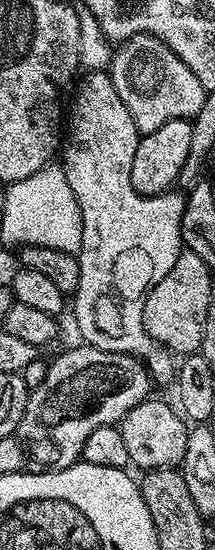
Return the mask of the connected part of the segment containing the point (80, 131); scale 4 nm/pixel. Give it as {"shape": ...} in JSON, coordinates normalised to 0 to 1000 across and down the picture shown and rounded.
{"shape":[[[409,129],[367,142],[353,171],[326,176],[326,204],[307,213],[307,247],[288,256],[288,305],[344,362],[363,362],[363,384],[381,391],[381,442],[363,473],[372,505],[363,522],[326,547],[326,569],[353,575],[367,618],[474,638],[530,638],[567,645],[642,649],[688,669],[688,678],[730,702],[795,702],[819,691],[823,651],[800,636],[707,618],[670,585],[670,553],[688,533],[772,500],[791,485],[828,478],[847,458],[847,391],[860,360],[749,355],[670,358],[605,333],[605,304],[623,304],[623,275],[660,244],[623,231],[586,187],[530,165],[516,138],[484,129]]]}

